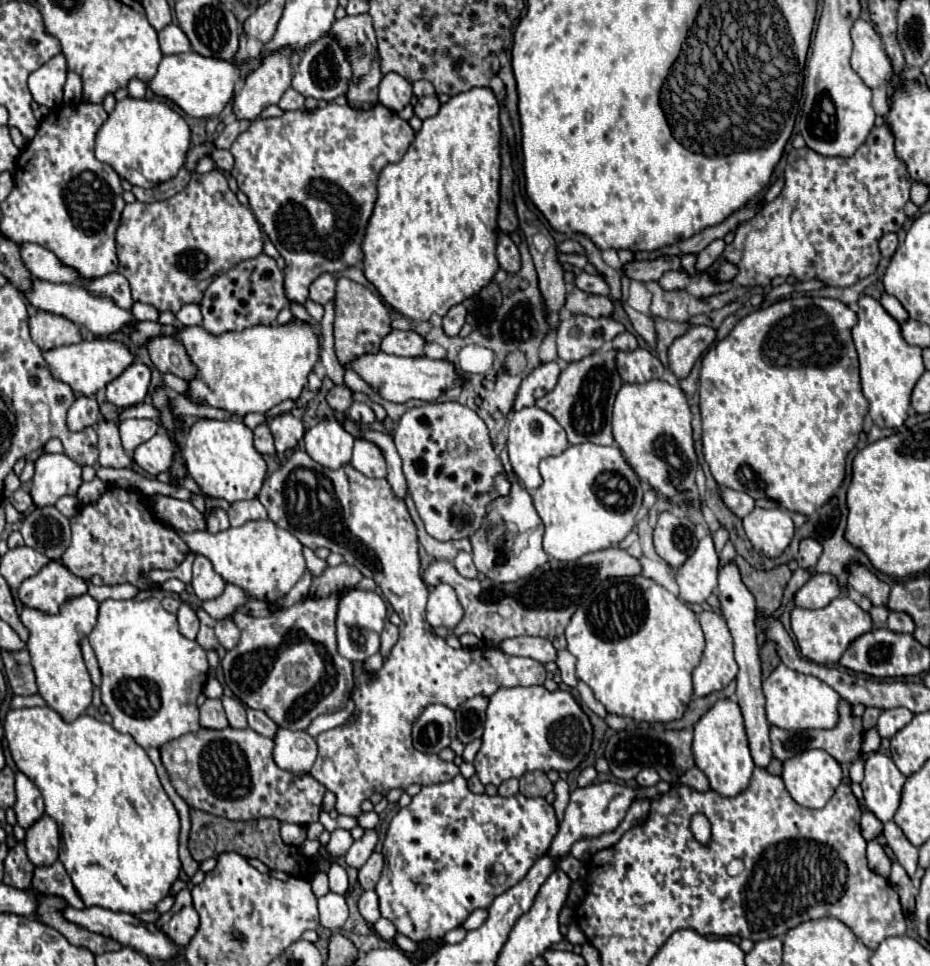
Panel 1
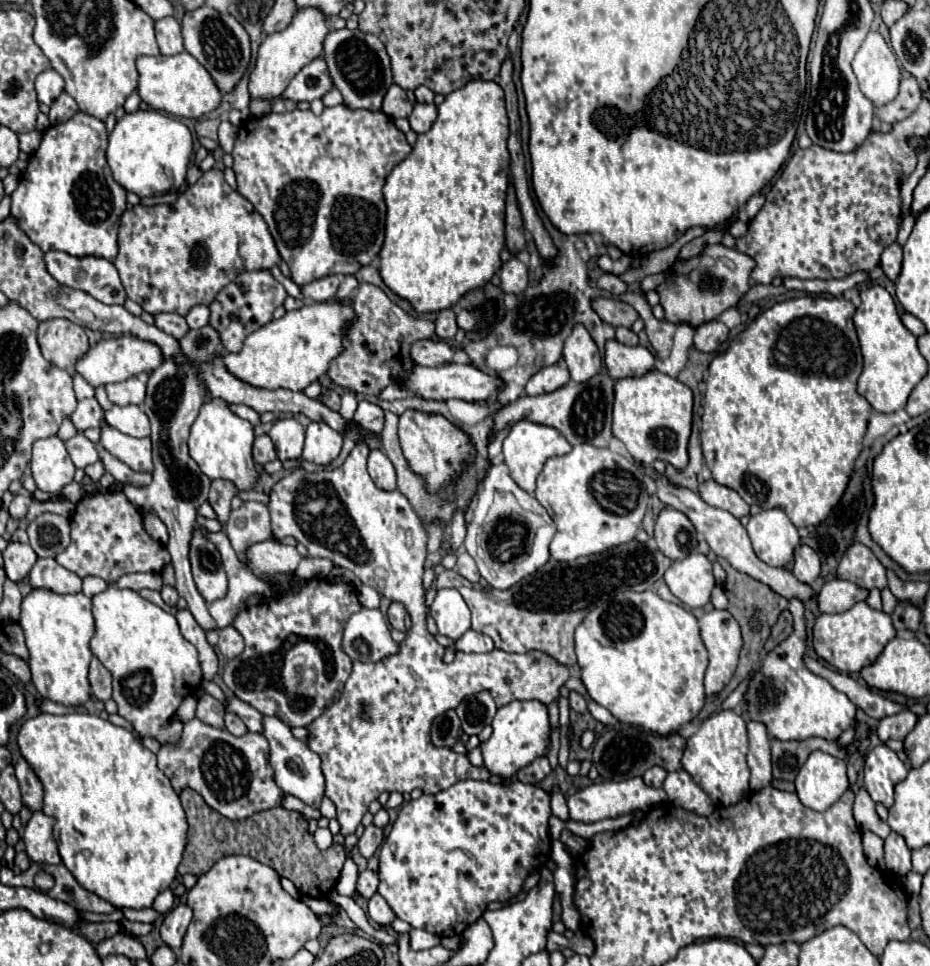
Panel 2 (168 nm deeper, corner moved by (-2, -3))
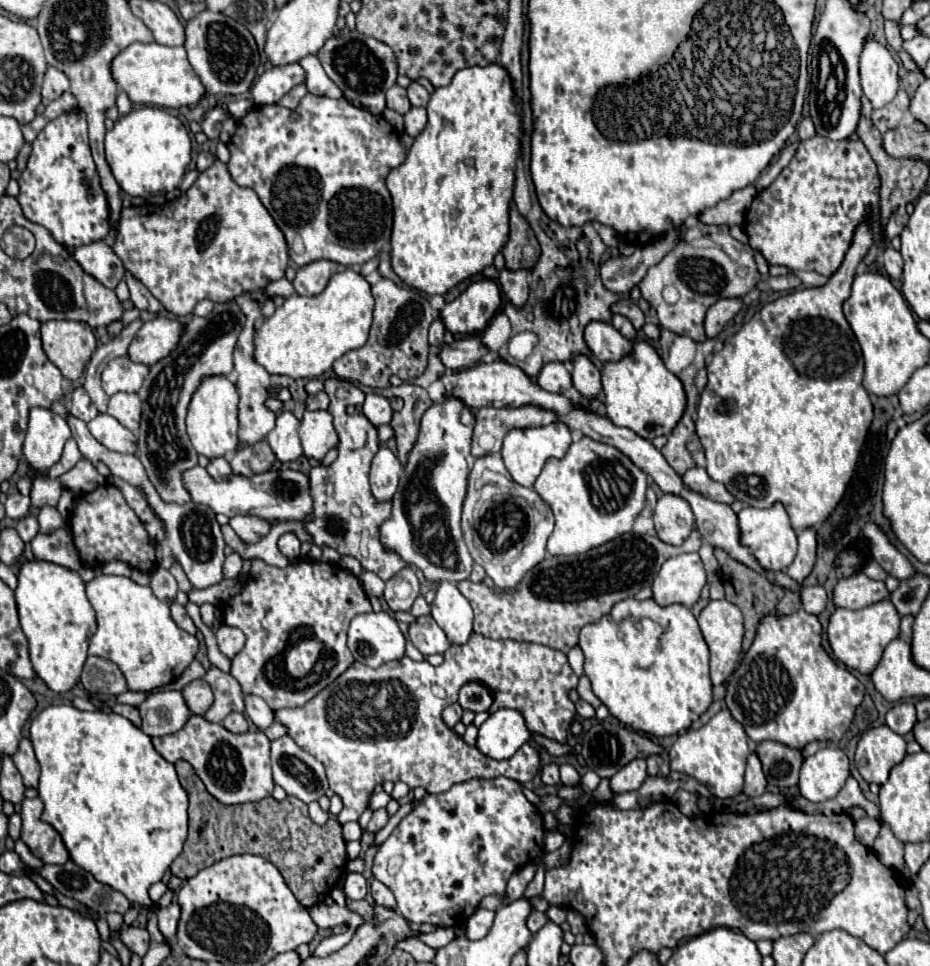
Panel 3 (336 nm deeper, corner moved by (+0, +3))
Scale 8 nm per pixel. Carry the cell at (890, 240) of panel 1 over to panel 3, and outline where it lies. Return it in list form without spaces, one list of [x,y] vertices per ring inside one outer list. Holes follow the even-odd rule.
[[[888,247],[884,251],[884,267],[892,279],[900,279],[902,277],[902,255],[900,255],[900,251]]]

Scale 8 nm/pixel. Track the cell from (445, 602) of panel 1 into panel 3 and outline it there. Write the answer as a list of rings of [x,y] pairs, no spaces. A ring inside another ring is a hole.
[[[440,583],[432,603],[432,617],[444,629],[452,645],[468,643],[472,635],[472,607],[454,583]]]

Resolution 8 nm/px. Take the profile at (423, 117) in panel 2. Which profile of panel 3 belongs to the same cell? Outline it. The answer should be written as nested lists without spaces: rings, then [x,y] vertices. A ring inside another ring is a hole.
[[[412,107],[406,115],[404,115],[404,131],[410,137],[416,137],[422,133],[422,129],[426,127],[426,111],[422,107]]]

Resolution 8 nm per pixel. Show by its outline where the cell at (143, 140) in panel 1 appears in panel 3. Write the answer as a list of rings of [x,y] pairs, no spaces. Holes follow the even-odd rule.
[[[136,107],[106,133],[106,161],[116,183],[132,197],[174,191],[190,165],[190,135],[182,121],[156,107]]]

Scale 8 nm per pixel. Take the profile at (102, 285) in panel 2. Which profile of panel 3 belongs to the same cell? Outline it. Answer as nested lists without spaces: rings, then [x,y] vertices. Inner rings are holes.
[[[94,241],[70,251],[86,273],[96,277],[102,285],[110,289],[114,289],[124,277],[124,265],[106,241]]]

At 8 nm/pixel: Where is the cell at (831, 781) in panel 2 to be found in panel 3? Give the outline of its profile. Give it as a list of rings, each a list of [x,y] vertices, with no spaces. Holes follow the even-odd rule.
[[[824,747],[802,763],[800,795],[808,801],[828,801],[838,795],[850,777],[850,761],[838,747]]]

